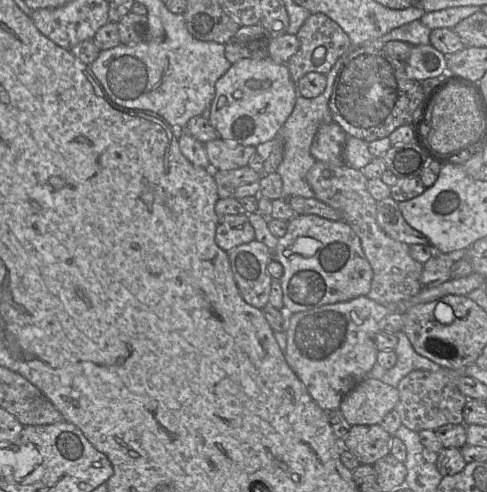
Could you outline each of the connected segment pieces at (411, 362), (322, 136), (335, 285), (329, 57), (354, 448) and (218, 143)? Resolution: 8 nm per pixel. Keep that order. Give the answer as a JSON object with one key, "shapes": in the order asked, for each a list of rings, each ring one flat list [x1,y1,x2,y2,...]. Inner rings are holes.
{"shapes":[[[398,332,395,335,397,338,397,345,394,349,396,353,395,365,391,369,384,369,376,363,368,373,368,378,377,379,396,388,401,379,413,371,435,372,441,369,438,364,419,355,404,333]],[[334,121,321,124,312,141,310,152,316,161,344,166,344,149,348,134]],[[295,215,288,221,286,234,278,239,273,258,283,266,279,281,286,314,353,300,366,296,371,288,372,267,359,237,345,221,332,221,318,215]],[[320,12,312,13,296,36,299,40,299,49,286,64,295,83,309,72,328,74,336,61,351,46,347,33,330,17]],[[379,424,351,426,342,447,349,450,362,465,374,465,389,454,392,435]],[[221,138,208,141,204,146,212,171,229,171,247,166,250,158,257,153,254,146,227,142]]]}

